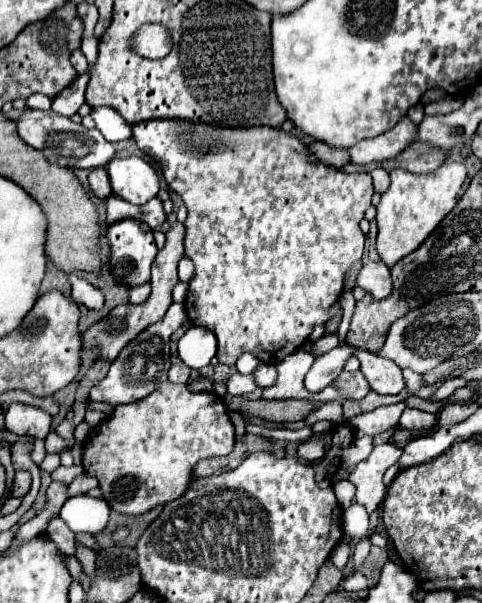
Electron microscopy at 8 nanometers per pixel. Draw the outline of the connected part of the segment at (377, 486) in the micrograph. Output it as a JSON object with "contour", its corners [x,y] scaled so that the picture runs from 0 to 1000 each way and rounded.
{"contour":[[[799,733],[774,743],[774,750],[766,753],[761,763],[745,766],[732,783],[724,786],[724,796],[745,809],[745,823],[737,823],[737,829],[745,836],[753,836],[761,842],[761,849],[774,849],[795,823],[799,823],[799,806],[795,806],[795,786],[807,773],[815,773],[828,756],[832,756],[832,743]]]}

